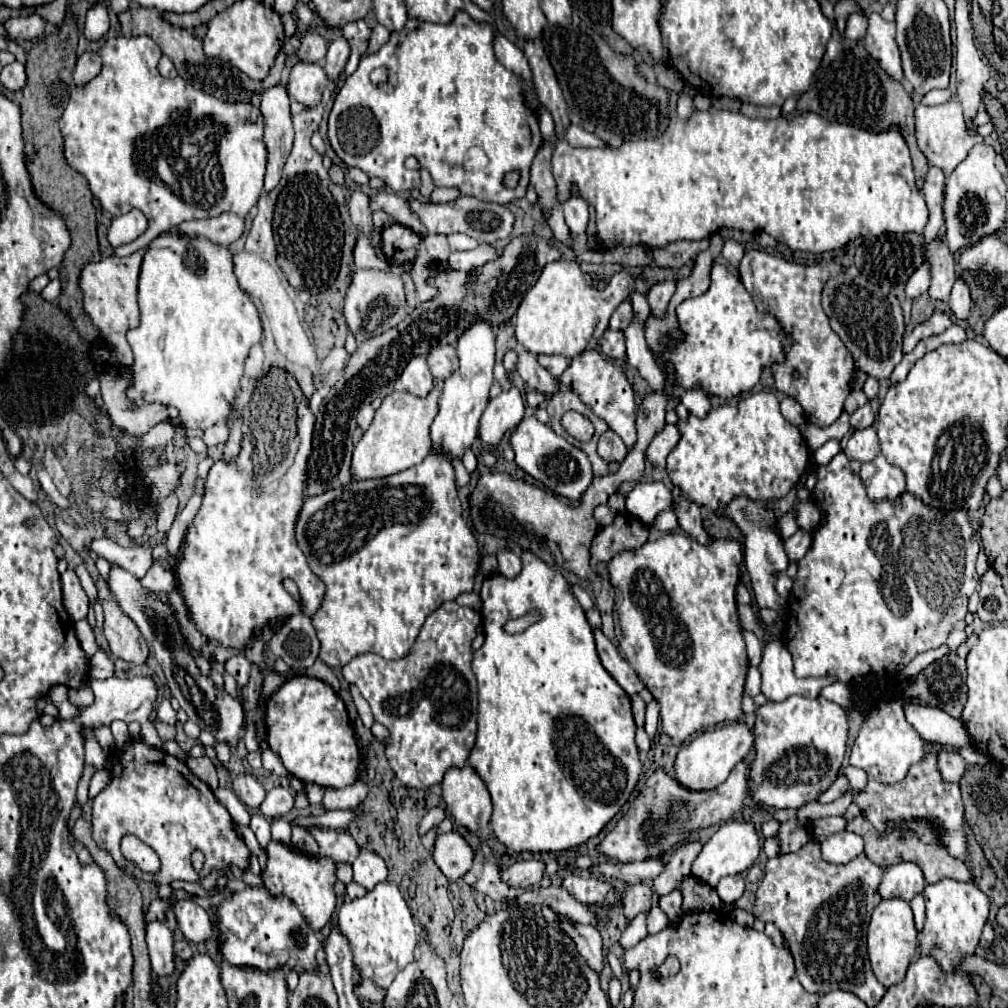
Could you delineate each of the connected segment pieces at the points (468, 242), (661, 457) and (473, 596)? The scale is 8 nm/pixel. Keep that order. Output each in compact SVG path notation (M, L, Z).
M453 233L453 235L449 235L449 247L451 249L475 249L477 245L479 243L473 237L465 235L465 233Z
M665 425L665 429L661 433L657 433L657 437L651 441L651 445L647 449L647 459L653 463L653 467L665 469L667 455L679 443L679 439L681 439L681 435L675 425Z
M463 593L463 595L457 597L457 603L459 603L459 605L465 605L465 607L471 607L471 609L475 609L475 611L481 609L481 599L479 599L477 593Z

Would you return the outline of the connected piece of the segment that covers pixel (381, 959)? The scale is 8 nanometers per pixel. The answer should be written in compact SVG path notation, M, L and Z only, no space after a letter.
M389 881L379 883L373 891L359 899L345 901L339 911L339 927L351 943L355 969L361 977L373 979L383 989L389 987L395 975L415 959L413 951L417 947L417 929L413 915L399 887Z

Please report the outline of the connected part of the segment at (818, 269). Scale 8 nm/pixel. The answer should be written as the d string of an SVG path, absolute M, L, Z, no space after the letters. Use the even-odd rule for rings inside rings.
M747 251L739 265L741 281L755 299L759 311L773 315L785 335L793 341L785 349L785 361L771 365L775 389L797 399L807 421L813 421L817 427L829 427L843 413L843 403L851 393L851 379L855 371L851 353L831 329L829 319L821 309L823 285L839 273L843 273L843 265L839 263L799 265L773 257L765 251ZM793 371L799 373L797 379L791 375Z

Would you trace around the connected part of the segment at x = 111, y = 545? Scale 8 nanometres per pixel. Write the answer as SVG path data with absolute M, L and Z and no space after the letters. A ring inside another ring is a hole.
M95 539L89 547L97 551L99 557L105 557L109 563L119 565L139 579L142 579L153 565L152 548L147 543L125 548L115 547L115 541L111 539Z

